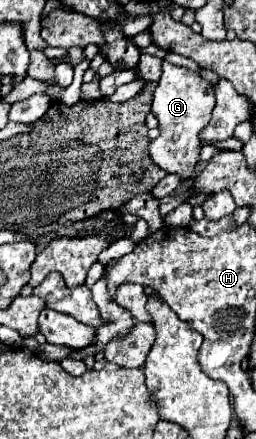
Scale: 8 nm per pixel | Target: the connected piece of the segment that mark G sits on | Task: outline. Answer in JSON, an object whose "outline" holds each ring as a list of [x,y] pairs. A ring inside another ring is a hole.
{"outline":[[[164,61],[162,77],[152,101],[152,113],[160,121],[160,137],[150,143],[150,157],[158,167],[168,173],[178,173],[182,179],[192,177],[202,151],[200,133],[210,121],[212,103],[214,99],[208,91],[208,81],[204,81],[200,75],[192,75],[192,71],[186,71],[184,67],[176,67]]]}

